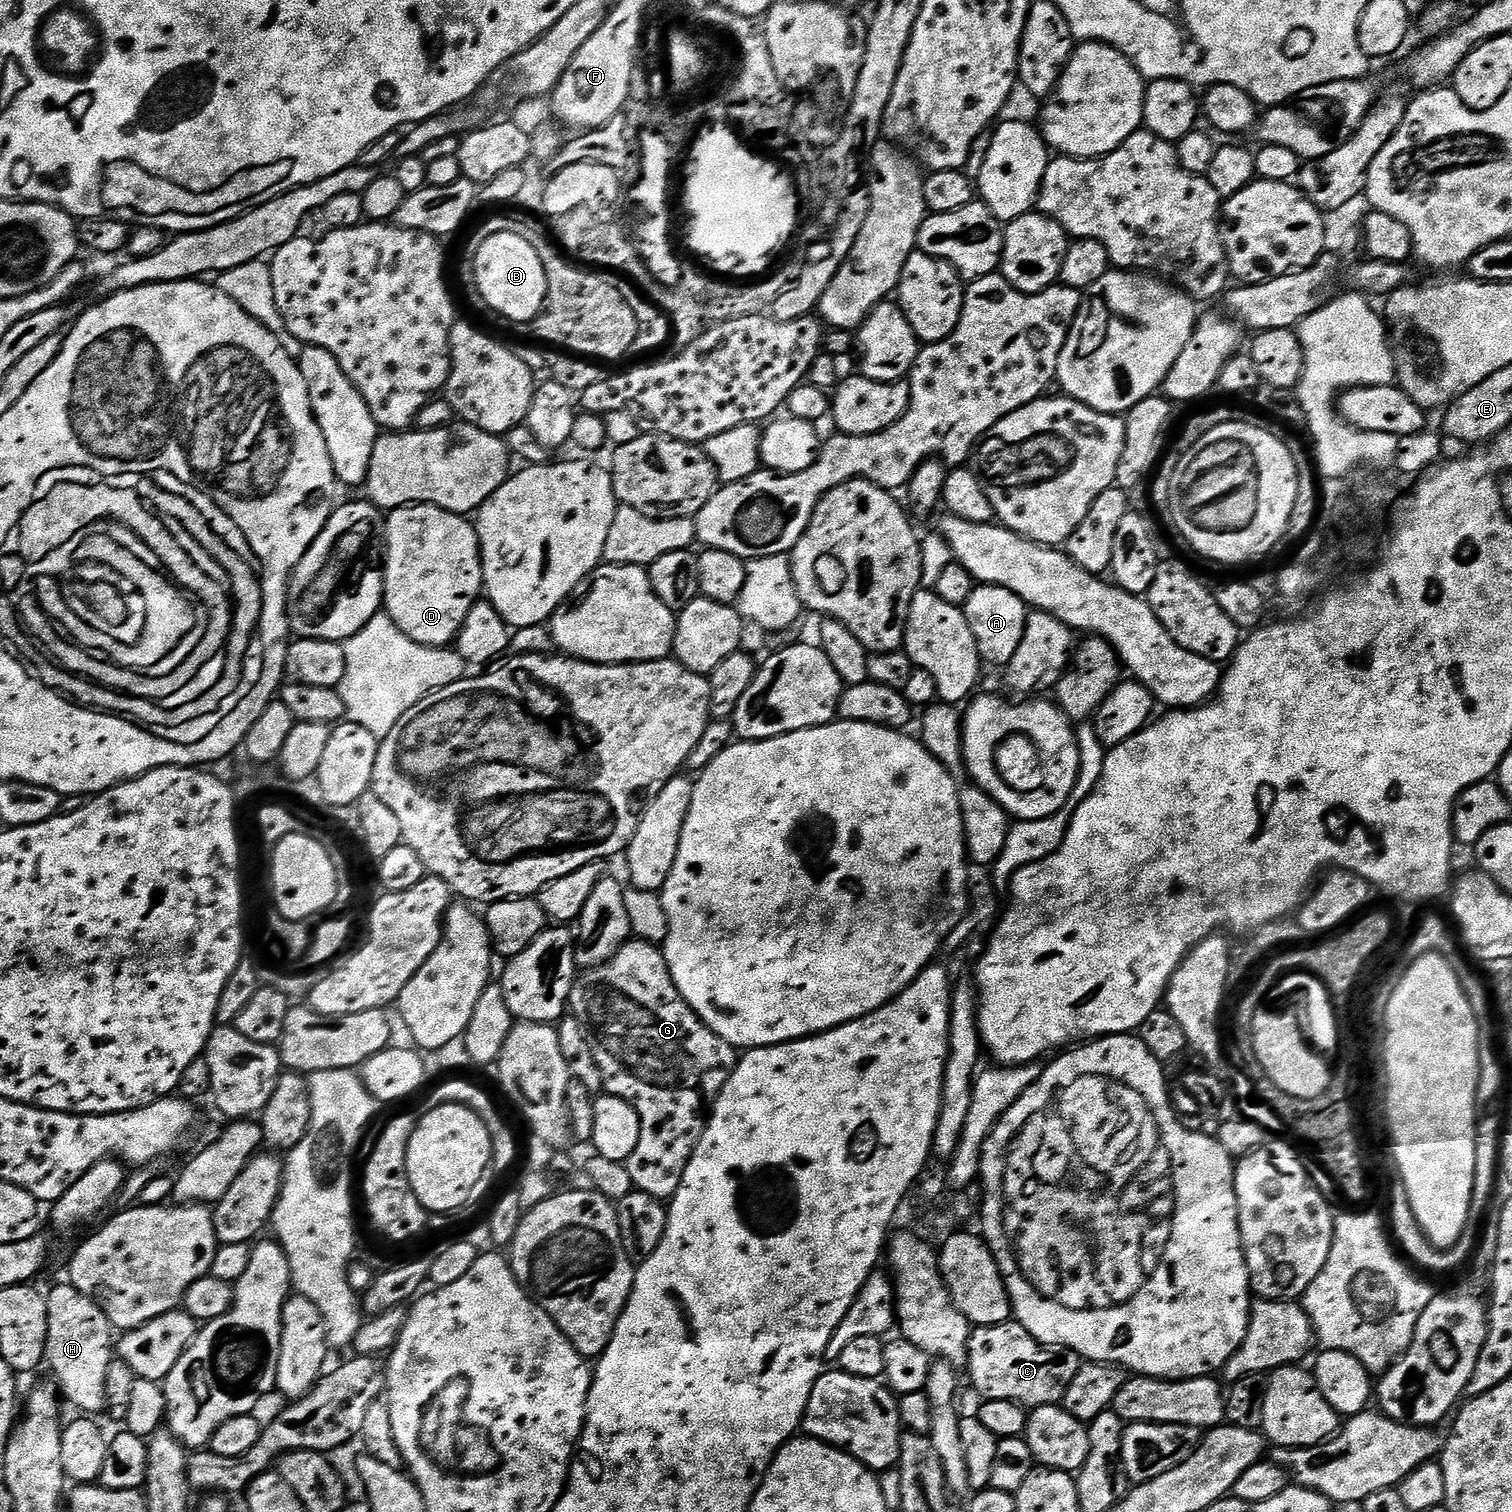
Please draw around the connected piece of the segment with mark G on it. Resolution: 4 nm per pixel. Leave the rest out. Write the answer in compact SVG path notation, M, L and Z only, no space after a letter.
M629 939L614 958L597 968L581 971L568 1002L571 1015L577 1016L592 1034L594 1058L598 1058L598 1066L602 1066L604 1092L630 1102L640 1119L638 1146L634 1146L634 1154L626 1161L633 1189L671 1201L702 1138L716 1095L736 1068L737 1049L700 1021L695 1010L682 998L678 986L674 986L663 951L643 939Z

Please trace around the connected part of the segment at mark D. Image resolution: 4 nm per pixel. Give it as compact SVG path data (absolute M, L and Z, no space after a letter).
M408 504L387 513L384 538L383 611L392 619L394 626L406 634L406 638L431 648L449 647L484 592L484 567L480 561L480 543L476 537L475 523L467 515L447 512L433 504Z

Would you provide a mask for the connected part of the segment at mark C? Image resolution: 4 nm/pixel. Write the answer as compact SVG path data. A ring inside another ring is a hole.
M1015 1319L994 1326L973 1327L968 1337L966 1373L984 1400L1009 1400L1029 1409L1043 1404L1059 1405L1081 1363L1081 1356L1074 1350L1038 1342Z

